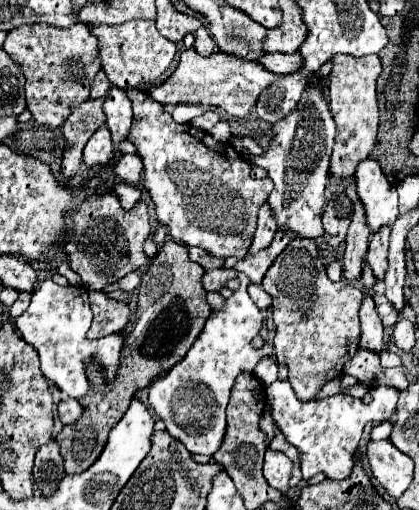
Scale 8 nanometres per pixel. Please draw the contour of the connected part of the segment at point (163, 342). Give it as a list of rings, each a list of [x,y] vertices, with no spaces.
[[[166,241],[160,247],[158,255],[152,259],[152,265],[148,267],[148,271],[144,273],[144,277],[140,281],[136,321],[132,323],[130,331],[124,333],[124,349],[120,353],[120,371],[116,373],[114,383],[106,381],[100,365],[96,365],[94,361],[88,361],[86,373],[88,373],[88,381],[92,381],[92,389],[88,391],[88,395],[80,397],[80,405],[82,405],[84,413],[80,415],[80,419],[76,419],[72,425],[66,425],[54,437],[54,441],[60,445],[60,455],[64,457],[66,473],[82,473],[82,471],[86,471],[100,457],[100,453],[102,453],[102,449],[104,449],[104,445],[108,441],[110,429],[128,411],[128,405],[130,405],[134,393],[138,389],[150,387],[158,377],[168,373],[176,363],[180,363],[184,359],[188,349],[194,345],[194,341],[202,333],[204,321],[210,315],[210,305],[206,303],[206,291],[202,289],[202,283],[200,283],[202,275],[204,275],[204,269],[198,263],[192,263],[188,259],[188,251],[186,251],[184,245],[180,245],[176,241]]]

